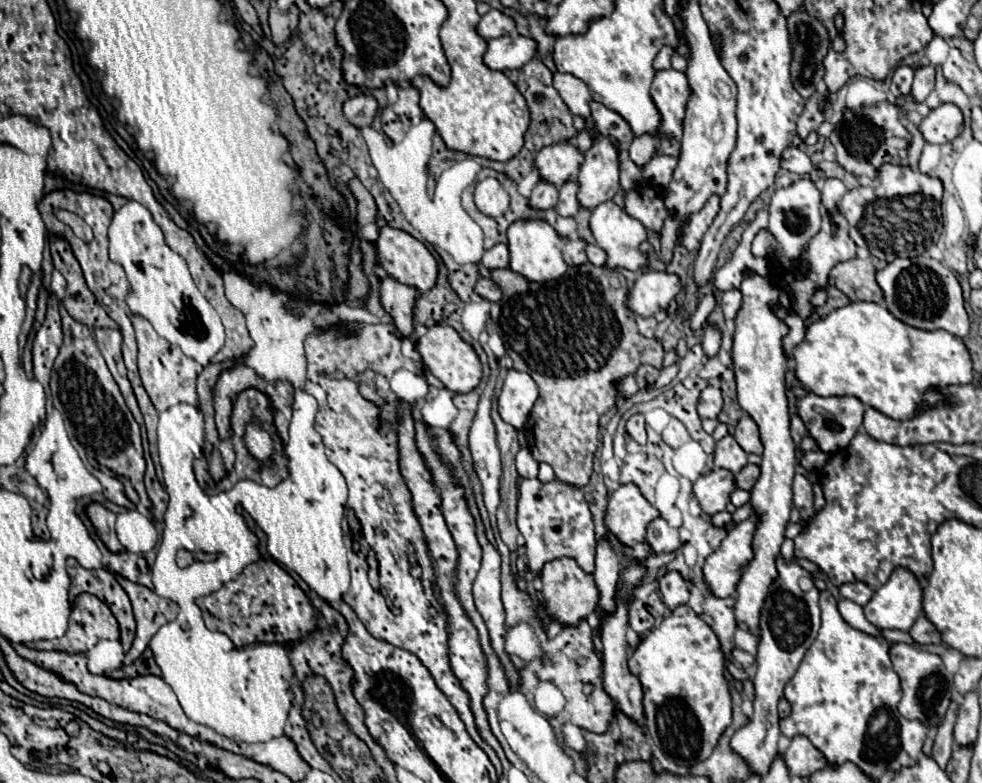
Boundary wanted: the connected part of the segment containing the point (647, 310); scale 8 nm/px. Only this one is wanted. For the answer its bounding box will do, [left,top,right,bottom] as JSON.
[627,270,681,318]

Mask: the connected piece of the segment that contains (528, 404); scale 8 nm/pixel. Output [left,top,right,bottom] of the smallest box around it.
[499,370,539,430]

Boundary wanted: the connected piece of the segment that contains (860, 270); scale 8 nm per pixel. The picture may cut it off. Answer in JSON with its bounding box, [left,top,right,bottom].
[829,256,887,306]

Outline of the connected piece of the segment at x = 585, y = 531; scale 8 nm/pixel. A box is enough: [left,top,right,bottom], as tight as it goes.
[517,480,595,576]

